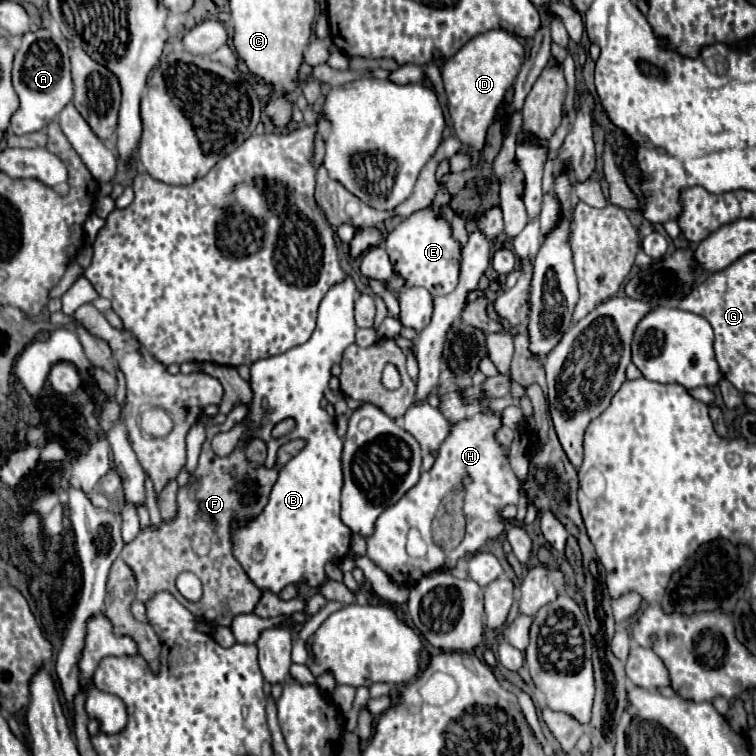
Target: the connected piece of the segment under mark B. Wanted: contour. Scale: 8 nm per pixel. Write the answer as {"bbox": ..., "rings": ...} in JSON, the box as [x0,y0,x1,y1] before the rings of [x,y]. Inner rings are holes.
{"bbox":[230,258,356,593],"rings":[[[340,258],[341,266],[348,276],[344,281],[332,285],[320,301],[318,321],[312,337],[304,345],[292,347],[282,355],[260,359],[250,365],[252,403],[248,405],[244,425],[248,439],[260,437],[268,447],[264,467],[274,467],[276,451],[280,445],[292,439],[306,439],[308,443],[282,467],[262,513],[248,521],[232,521],[230,525],[234,557],[240,561],[250,581],[256,587],[264,587],[276,593],[290,583],[308,583],[310,587],[322,585],[326,579],[324,565],[328,561],[340,563],[350,551],[352,533],[340,521],[342,441],[336,435],[334,417],[330,417],[320,407],[324,389],[330,381],[332,365],[340,363],[344,349],[354,343],[352,325],[356,325],[356,287],[349,276],[352,270],[349,259]],[[286,417],[296,421],[296,429],[282,439],[274,439],[270,435],[272,427]]]}

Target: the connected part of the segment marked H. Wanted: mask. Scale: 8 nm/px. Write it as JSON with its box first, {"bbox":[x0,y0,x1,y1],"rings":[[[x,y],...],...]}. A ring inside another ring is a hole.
{"bbox":[366,369,518,585],"rings":[[[444,369],[442,371],[442,385],[438,387],[438,395],[442,397],[440,411],[454,423],[450,435],[442,443],[436,463],[430,471],[420,475],[420,481],[392,507],[388,507],[376,521],[374,535],[366,539],[368,543],[368,557],[382,567],[384,573],[390,575],[392,581],[398,585],[414,585],[420,581],[422,575],[432,573],[444,567],[446,555],[444,551],[432,541],[432,519],[440,505],[440,501],[454,489],[454,485],[462,485],[464,489],[464,515],[466,515],[466,549],[470,553],[478,551],[488,539],[498,537],[504,531],[504,523],[498,511],[506,505],[518,503],[518,477],[508,465],[506,447],[500,445],[494,437],[496,429],[502,425],[498,415],[486,415],[480,401],[470,405],[460,401],[456,389],[456,377]],[[409,531],[419,533],[425,542],[427,552],[410,556],[406,551]]]}

